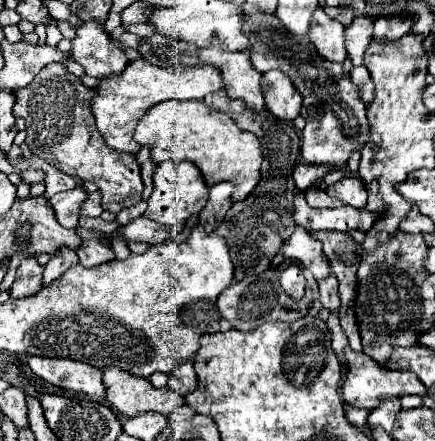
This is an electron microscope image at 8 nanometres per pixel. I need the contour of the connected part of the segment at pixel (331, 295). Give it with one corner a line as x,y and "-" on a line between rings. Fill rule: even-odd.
330,271
330,275
326,279
322,279
320,283
320,301
326,309
330,311
338,311
340,307
340,299
338,299
338,279
334,275
334,271

